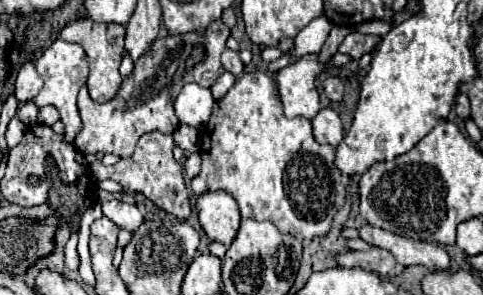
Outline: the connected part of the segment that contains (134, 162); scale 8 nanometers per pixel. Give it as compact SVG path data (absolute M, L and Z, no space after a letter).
M151 131L151 133L147 133L147 135L143 135L139 139L139 143L135 147L135 153L129 159L119 159L111 167L101 165L101 161L91 163L93 179L95 181L113 179L113 181L117 181L123 187L123 191L143 193L159 209L175 215L177 219L189 219L189 215L191 215L189 191L187 191L185 181L183 181L183 167L173 157L173 147L175 147L175 143L173 143L171 135L165 135L165 133L159 133L159 131Z

